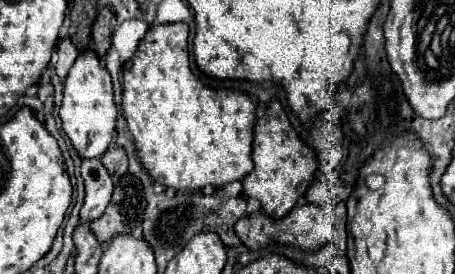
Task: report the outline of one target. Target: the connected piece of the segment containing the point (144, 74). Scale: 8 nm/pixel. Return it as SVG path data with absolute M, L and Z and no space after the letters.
M154 24L140 40L132 60L124 66L122 84L122 112L128 130L134 136L140 160L150 176L174 190L196 190L212 184L216 188L242 180L252 168L252 126L256 120L256 106L246 92L212 90L190 70L188 54L188 24Z

